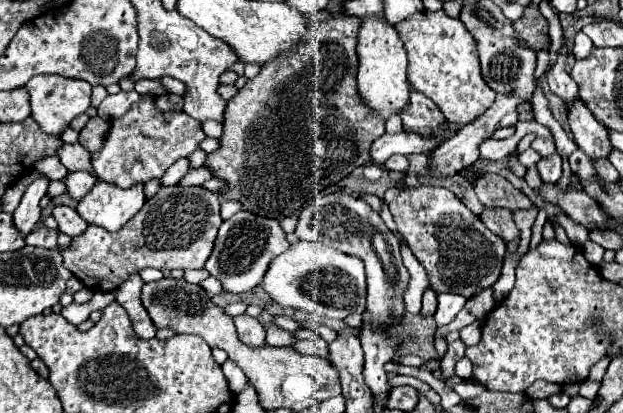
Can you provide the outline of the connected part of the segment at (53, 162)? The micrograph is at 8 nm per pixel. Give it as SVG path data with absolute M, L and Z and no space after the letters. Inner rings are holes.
M43 157L43 161L35 163L35 171L39 173L47 173L49 179L61 179L65 177L65 167L61 165L59 157Z

